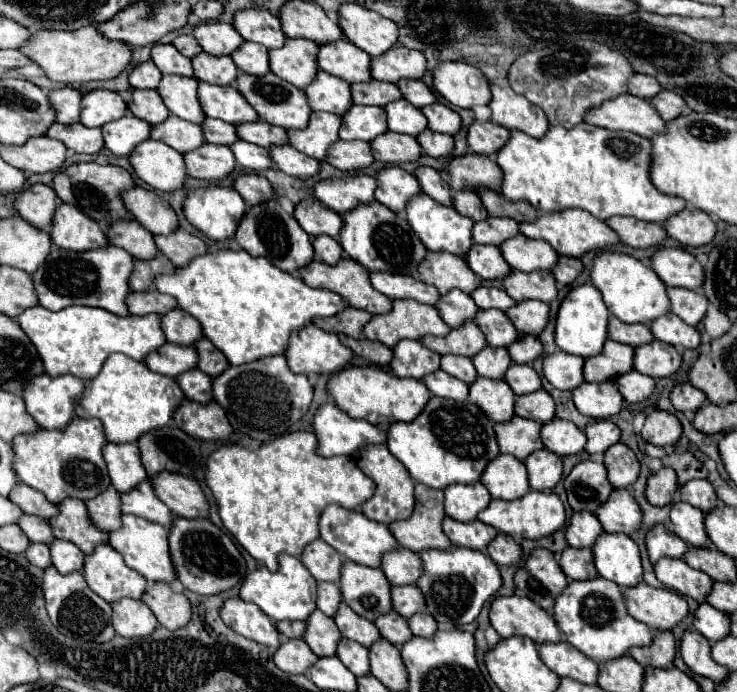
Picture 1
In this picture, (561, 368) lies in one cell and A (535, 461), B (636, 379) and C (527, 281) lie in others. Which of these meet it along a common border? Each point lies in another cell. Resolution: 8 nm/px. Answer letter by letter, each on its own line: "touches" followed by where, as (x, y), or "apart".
A: apart
B: apart
C: apart

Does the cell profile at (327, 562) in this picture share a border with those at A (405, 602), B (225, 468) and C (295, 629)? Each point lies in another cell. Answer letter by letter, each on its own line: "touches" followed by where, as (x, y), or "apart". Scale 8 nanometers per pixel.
A: apart
B: touches (306, 545)
C: apart

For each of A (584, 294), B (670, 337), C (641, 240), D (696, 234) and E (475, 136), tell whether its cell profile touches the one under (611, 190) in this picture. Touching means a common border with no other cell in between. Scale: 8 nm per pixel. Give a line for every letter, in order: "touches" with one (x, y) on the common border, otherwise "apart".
A: apart
B: apart
C: touches (635, 218)
D: touches (674, 214)
E: touches (504, 144)

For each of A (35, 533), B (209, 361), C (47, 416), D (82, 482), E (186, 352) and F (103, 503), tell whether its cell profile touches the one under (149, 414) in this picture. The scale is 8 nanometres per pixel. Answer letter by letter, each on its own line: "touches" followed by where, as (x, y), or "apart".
A: apart
B: apart
C: touches (79, 399)
D: touches (99, 420)
E: touches (157, 372)
F: apart

